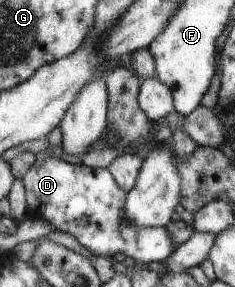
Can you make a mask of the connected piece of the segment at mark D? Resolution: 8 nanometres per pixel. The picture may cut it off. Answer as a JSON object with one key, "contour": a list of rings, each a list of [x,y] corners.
{"contour":[[[45,151],[34,152],[35,160],[29,170],[22,176],[24,186],[24,196],[26,200],[26,212],[29,218],[40,218],[50,222],[54,230],[70,234],[93,255],[111,257],[113,254],[123,254],[129,256],[134,262],[149,264],[149,262],[162,262],[176,245],[172,243],[172,238],[167,234],[165,227],[138,227],[129,224],[127,220],[121,220],[117,224],[117,216],[121,216],[121,196],[125,196],[125,191],[118,185],[115,178],[111,178],[112,173],[107,168],[91,168],[83,164],[74,165],[48,156]]]}

